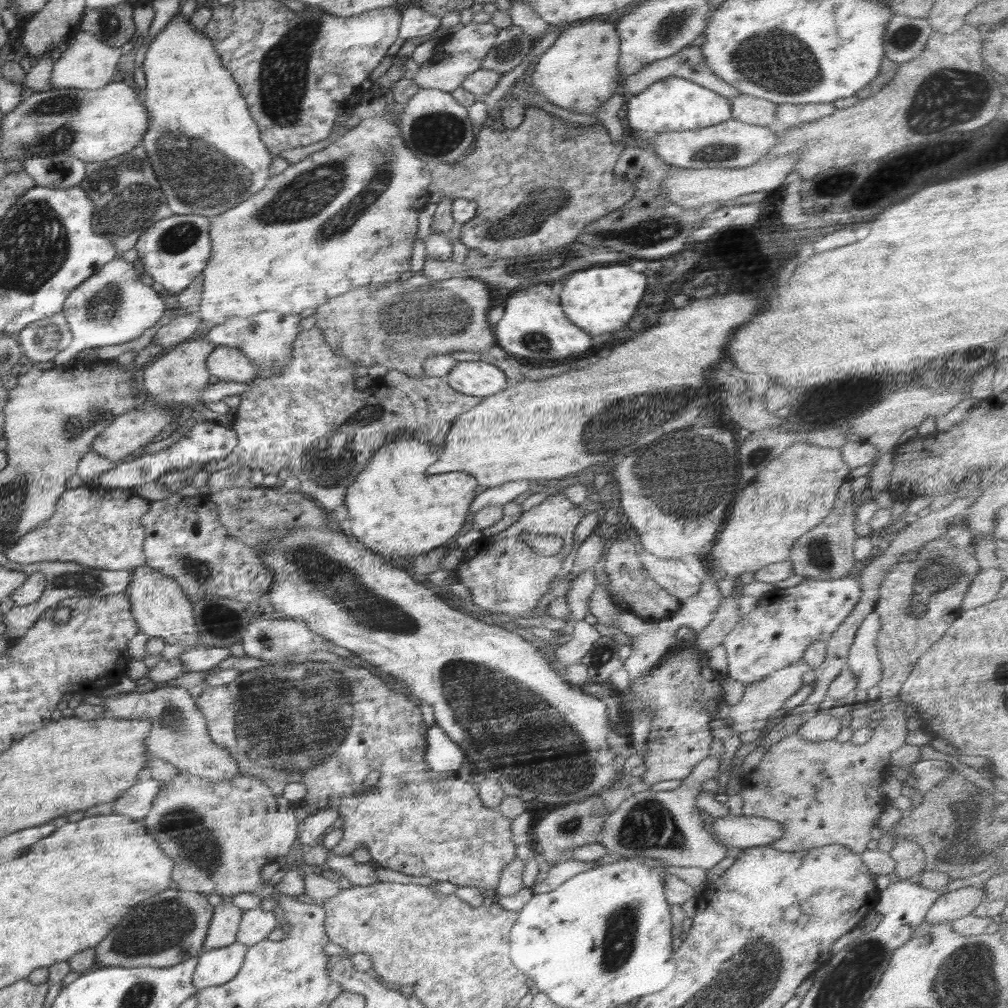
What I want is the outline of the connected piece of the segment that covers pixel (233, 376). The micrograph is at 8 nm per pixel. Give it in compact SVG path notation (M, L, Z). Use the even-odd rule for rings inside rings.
M216 347L206 358L208 372L221 381L247 383L255 379L259 371L256 366L237 348Z

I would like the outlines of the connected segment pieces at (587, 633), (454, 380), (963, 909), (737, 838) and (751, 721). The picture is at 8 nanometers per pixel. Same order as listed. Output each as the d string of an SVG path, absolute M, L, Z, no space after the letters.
M585 621L577 622L574 628L572 640L564 645L557 645L555 654L556 662L562 664L573 665L583 658L583 656L592 648L601 635L598 630L587 624Z
M488 360L458 361L445 377L458 392L482 398L494 395L508 386L506 376Z
M982 885L966 886L938 897L936 902L924 916L928 923L946 923L970 915L973 910L984 902Z
M733 815L707 817L711 834L720 843L741 850L771 845L784 836L782 823L759 816Z
M804 658L792 663L786 668L772 672L770 676L758 683L748 684L742 699L737 704L731 704L731 713L727 721L732 734L742 734L748 730L763 729L771 721L772 715L776 715L786 703L788 698L794 697L797 690L802 686L804 672L812 670L812 666L806 664Z

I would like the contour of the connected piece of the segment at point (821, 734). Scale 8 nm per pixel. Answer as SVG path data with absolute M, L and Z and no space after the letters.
M819 710L812 718L809 718L797 730L802 738L823 743L832 740L842 729L842 719L832 716L830 710Z

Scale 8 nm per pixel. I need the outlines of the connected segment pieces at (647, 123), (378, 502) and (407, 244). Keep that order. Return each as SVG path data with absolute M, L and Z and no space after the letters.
M669 77L653 83L644 92L630 95L626 104L626 118L630 121L632 130L647 135L689 131L730 120L732 116L729 102L729 99L695 84L694 81Z
M410 434L378 448L346 490L343 504L348 510L348 533L393 563L428 554L454 538L462 530L479 484L474 476L462 472L426 476L426 469L436 461L438 452Z
M390 104L385 112L385 116L376 117L372 120L362 120L355 128L352 128L336 142L330 144L320 152L314 152L306 156L302 162L288 165L280 174L269 177L266 186L260 192L243 200L240 204L231 208L229 212L224 212L218 217L210 218L210 231L208 232L211 240L210 260L207 262L205 270L202 272L203 296L199 304L198 313L202 322L212 324L224 324L229 318L247 317L259 312L276 311L282 314L299 314L308 308L315 309L326 300L340 296L354 289L370 284L386 284L398 281L402 272L410 268L410 258L412 258L412 244L417 238L418 218L421 210L430 203L432 176L428 168L427 159L422 160L416 157L403 142L401 133L401 123L396 123L399 116L403 114L405 106L403 104Z

